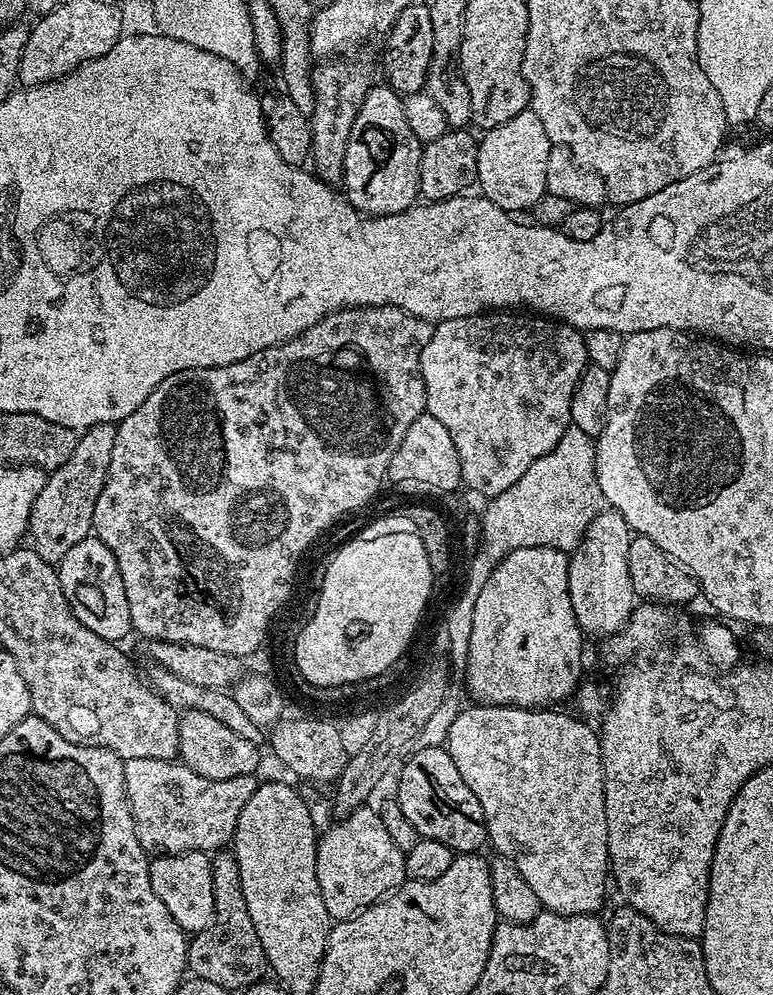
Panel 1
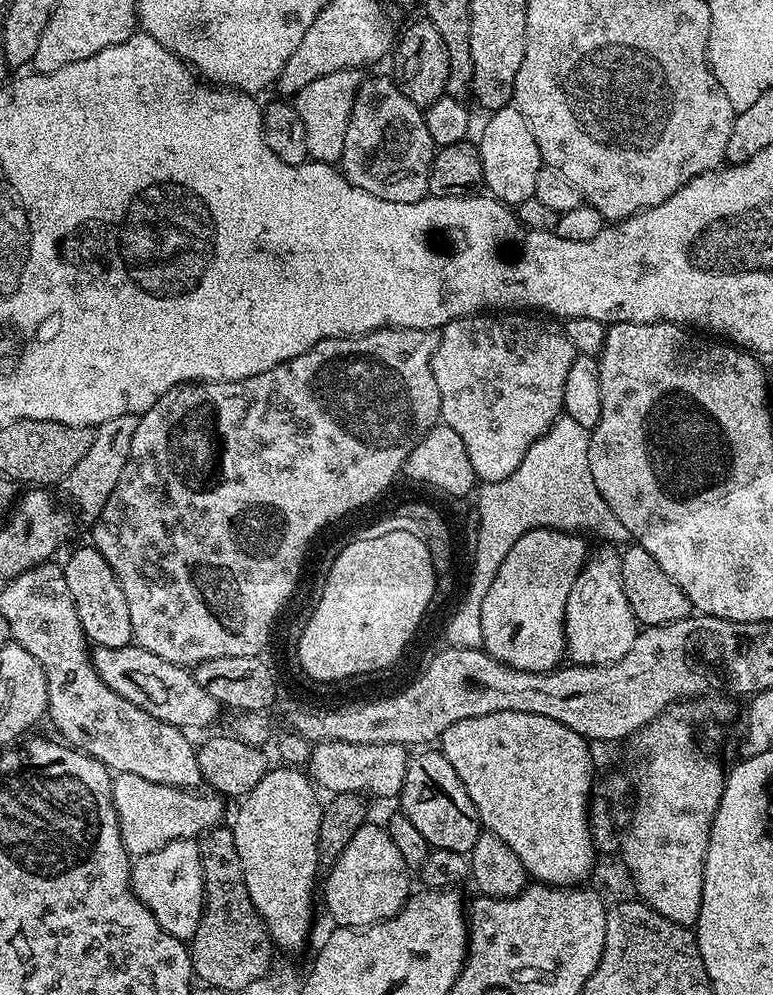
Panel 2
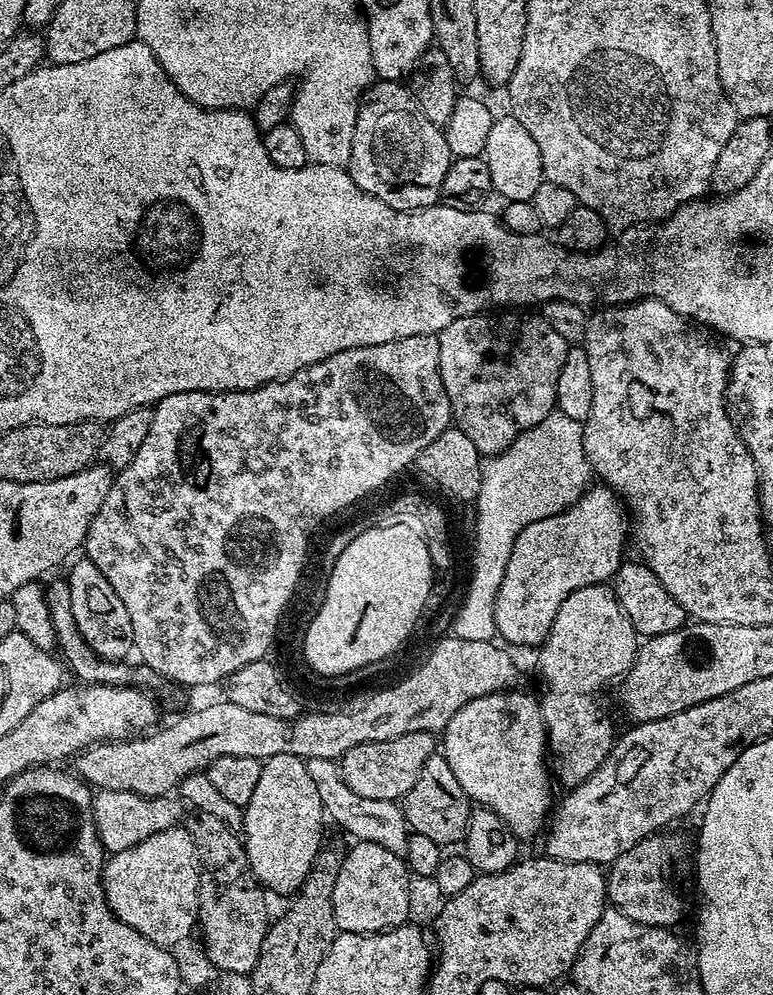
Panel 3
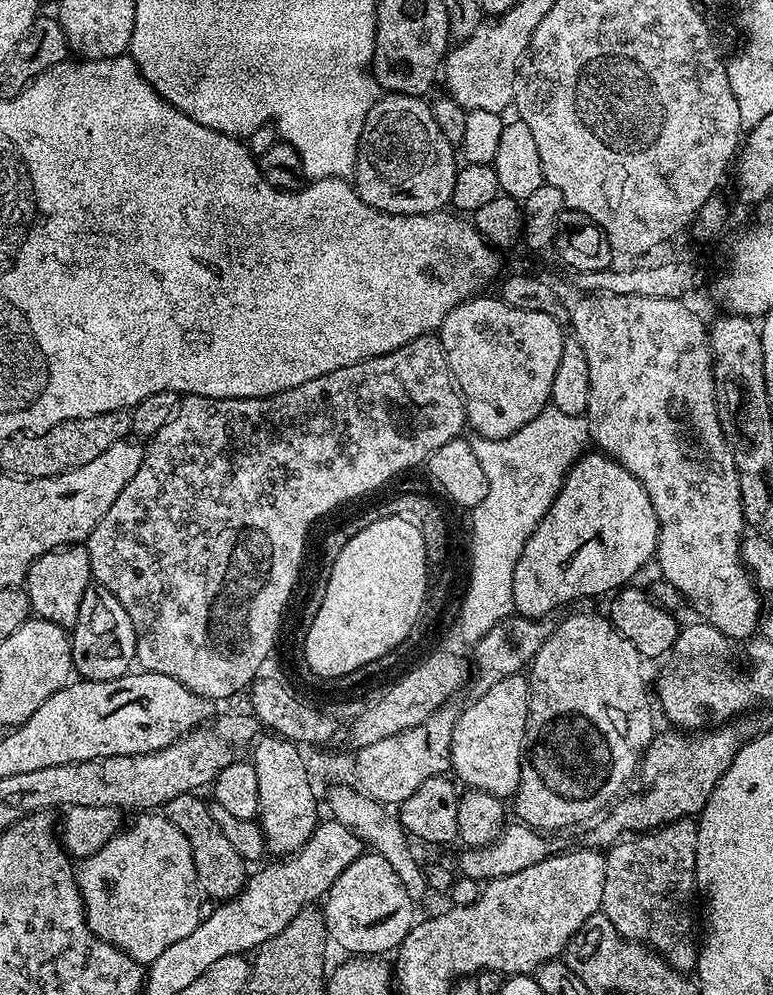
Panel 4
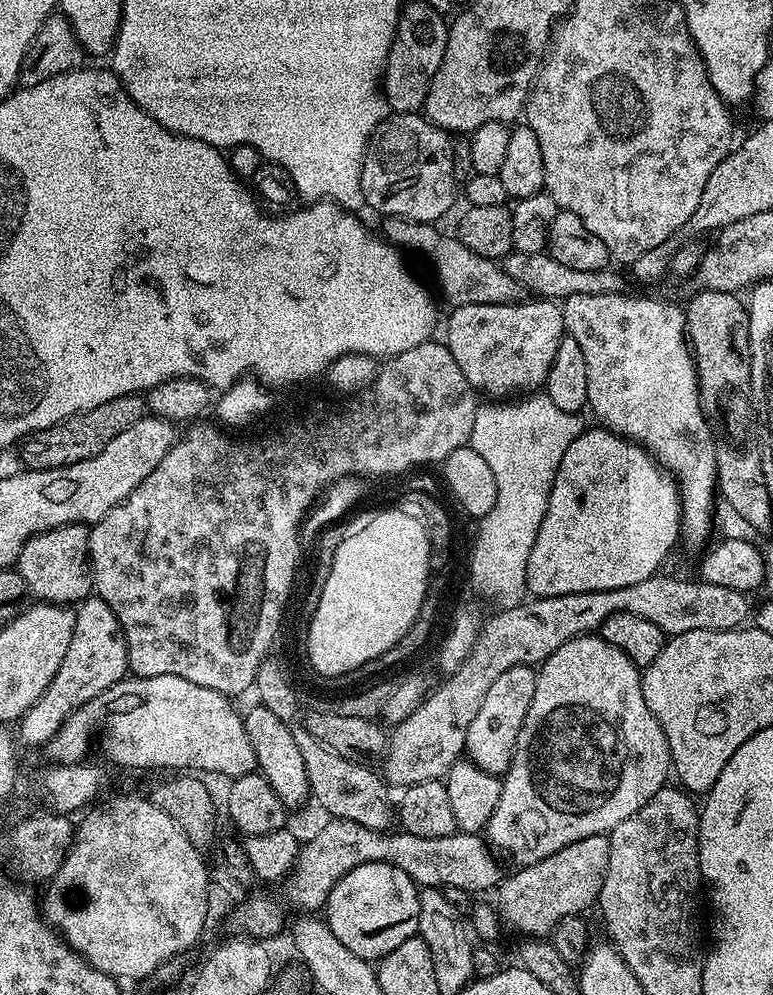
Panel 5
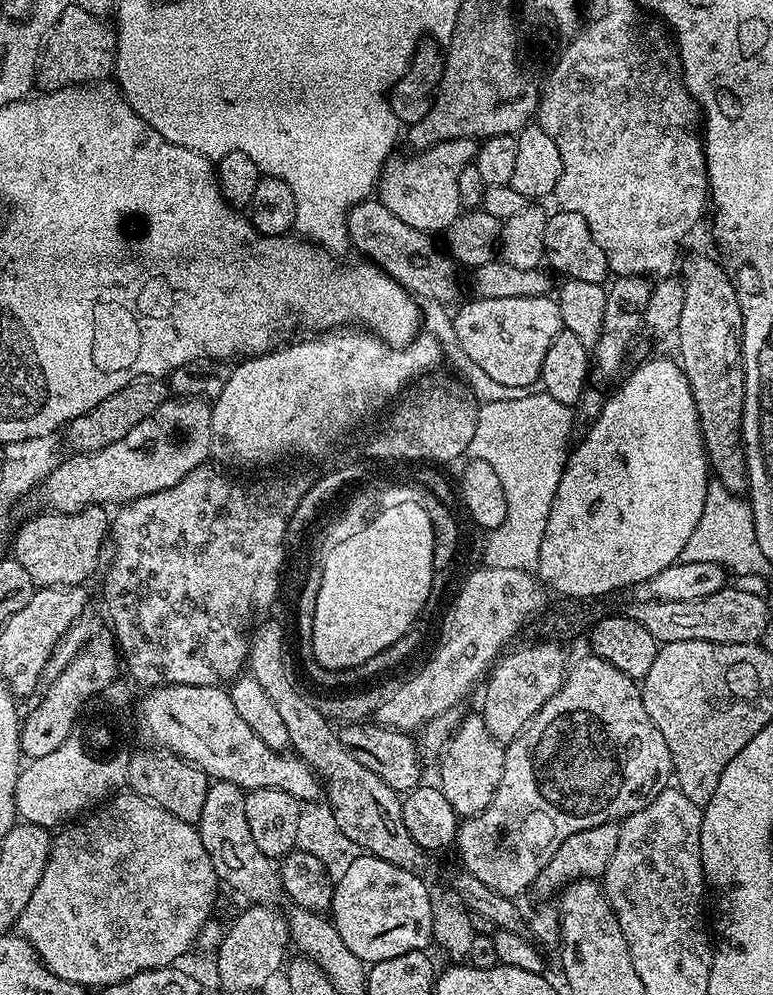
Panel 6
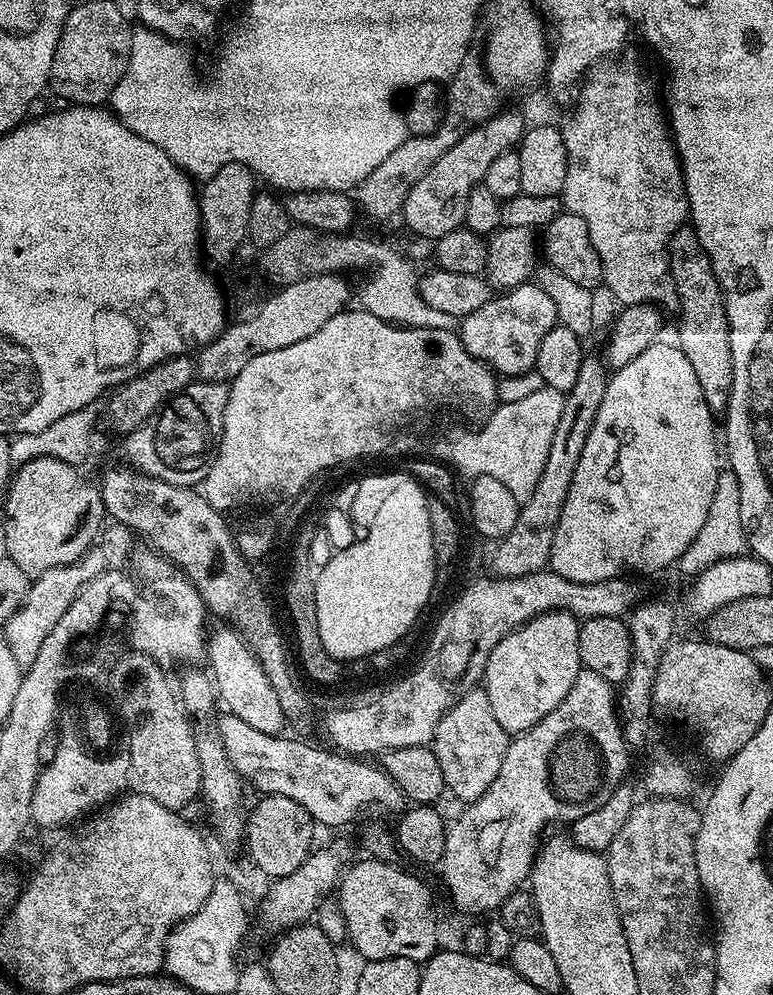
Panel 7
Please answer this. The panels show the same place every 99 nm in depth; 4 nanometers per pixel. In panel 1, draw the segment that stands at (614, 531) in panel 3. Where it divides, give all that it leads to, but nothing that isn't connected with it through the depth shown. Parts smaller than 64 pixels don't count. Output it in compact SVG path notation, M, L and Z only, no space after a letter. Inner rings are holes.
M530 546L522 550L514 550L514 554L506 554L502 562L486 578L486 586L478 594L478 602L474 602L474 626L470 626L470 646L466 655L468 664L468 692L477 704L503 704L513 708L535 708L537 710L547 709L549 706L556 706L559 700L571 697L582 683L580 675L584 672L584 643L578 622L574 618L574 606L570 606L570 594L568 593L568 557L569 553L559 552L556 548L546 546Z

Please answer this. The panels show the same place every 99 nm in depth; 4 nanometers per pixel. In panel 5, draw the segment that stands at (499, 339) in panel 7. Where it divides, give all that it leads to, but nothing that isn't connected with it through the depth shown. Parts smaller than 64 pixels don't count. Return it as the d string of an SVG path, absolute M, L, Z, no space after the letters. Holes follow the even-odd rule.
M528 298L522 304L462 306L449 313L448 349L477 393L485 392L488 398L512 398L547 385L558 342L566 335L564 309L557 301Z

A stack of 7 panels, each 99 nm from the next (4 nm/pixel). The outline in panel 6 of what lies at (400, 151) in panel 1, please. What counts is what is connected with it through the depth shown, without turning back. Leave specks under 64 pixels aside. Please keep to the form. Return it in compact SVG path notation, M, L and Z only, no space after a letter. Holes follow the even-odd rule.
M472 138L442 140L433 148L417 151L405 160L392 158L385 163L378 181L378 198L406 226L433 234L447 233L461 214L458 202L458 174L476 159L477 141Z

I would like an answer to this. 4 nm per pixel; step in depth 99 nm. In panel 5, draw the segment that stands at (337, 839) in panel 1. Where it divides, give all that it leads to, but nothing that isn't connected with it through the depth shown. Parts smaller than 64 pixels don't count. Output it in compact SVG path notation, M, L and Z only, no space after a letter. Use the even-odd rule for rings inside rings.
M366 862L366 866L354 866L330 890L326 919L330 930L334 930L334 938L346 950L354 950L358 958L376 962L390 954L390 950L398 950L406 938L417 935L419 894L420 888L398 866Z

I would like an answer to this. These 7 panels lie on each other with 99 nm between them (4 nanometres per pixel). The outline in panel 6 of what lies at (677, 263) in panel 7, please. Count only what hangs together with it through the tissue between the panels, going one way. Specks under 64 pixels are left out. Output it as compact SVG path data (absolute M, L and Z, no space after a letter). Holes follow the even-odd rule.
M692 252L683 260L684 257L678 264L685 288L685 305L675 330L675 335L680 336L678 363L694 394L700 433L704 435L704 449L708 452L711 471L728 490L740 494L748 486L748 467L744 461L744 439L740 433L744 367L740 353L742 316L736 285L723 267L720 269L710 257L700 252Z

